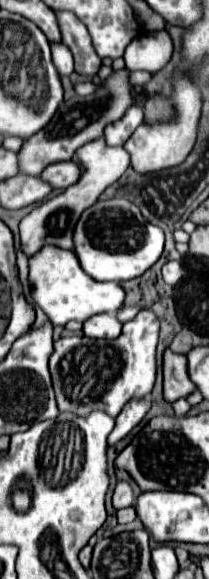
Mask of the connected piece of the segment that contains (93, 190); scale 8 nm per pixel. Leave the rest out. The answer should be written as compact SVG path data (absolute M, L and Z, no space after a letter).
M94 139L86 145L82 145L78 149L78 153L72 157L72 161L82 167L82 181L78 181L78 185L72 185L70 189L62 191L60 195L44 201L42 205L32 209L20 221L20 249L24 251L24 255L28 259L34 257L46 245L56 245L66 251L74 249L72 235L74 235L74 227L76 227L76 221L80 219L80 215L88 207L92 207L100 199L100 195L112 183L116 183L122 177L122 173L130 167L130 155L126 153L126 149L124 147L108 147L104 139Z

